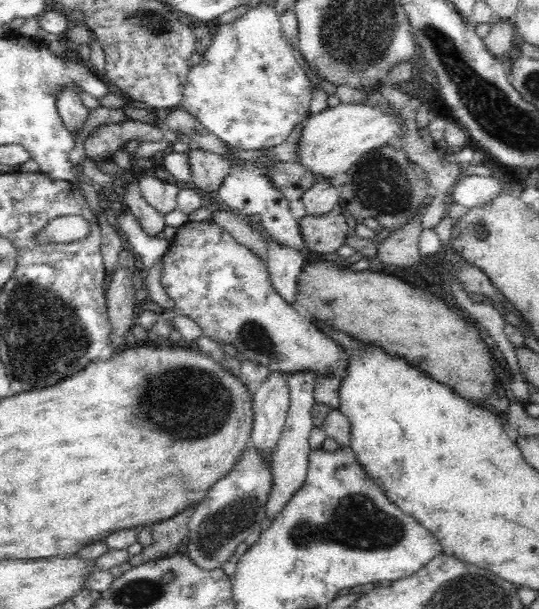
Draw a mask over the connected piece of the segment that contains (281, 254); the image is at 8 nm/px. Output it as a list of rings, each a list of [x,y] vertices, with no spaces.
[[[269,235],[265,236],[268,243],[267,270],[275,291],[290,305],[296,302],[298,292],[298,275],[305,266],[306,251],[282,246]]]

